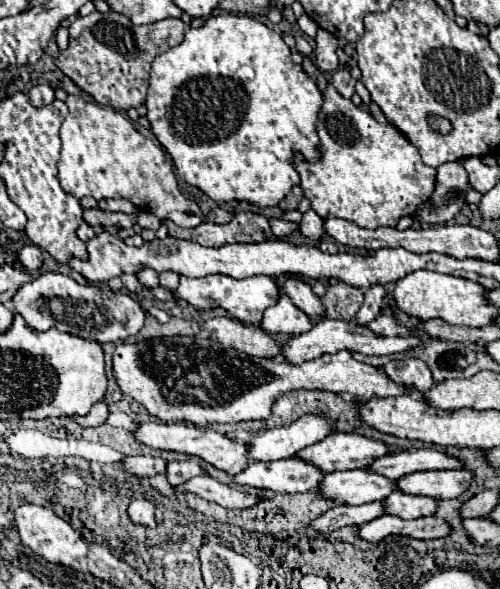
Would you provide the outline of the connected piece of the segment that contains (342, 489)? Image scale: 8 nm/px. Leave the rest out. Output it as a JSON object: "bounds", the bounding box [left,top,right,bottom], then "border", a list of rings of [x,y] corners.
{"bounds":[320,470,398,504],"border":[[[346,470],[342,474],[326,474],[320,494],[344,504],[368,504],[386,500],[398,490],[398,482],[370,470]]]}

